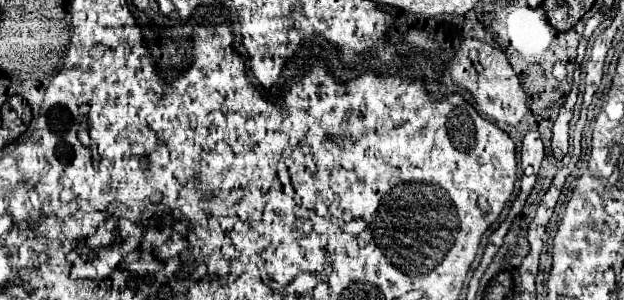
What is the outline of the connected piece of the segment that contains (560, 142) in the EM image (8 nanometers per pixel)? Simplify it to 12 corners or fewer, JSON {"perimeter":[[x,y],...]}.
{"perimeter":[[574,98],[566,100],[552,126],[552,154],[562,160],[568,150],[568,122]]}

